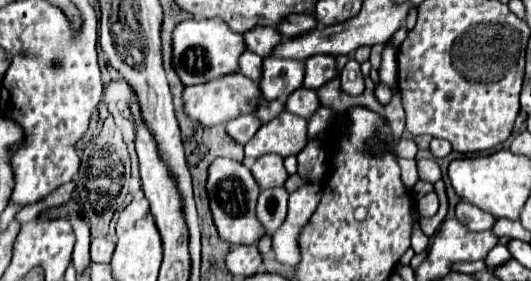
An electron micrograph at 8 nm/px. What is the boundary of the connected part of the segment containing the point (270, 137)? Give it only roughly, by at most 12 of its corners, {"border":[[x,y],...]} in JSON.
{"border":[[284,111],[244,145],[250,167],[266,153],[296,155],[306,119]]}

